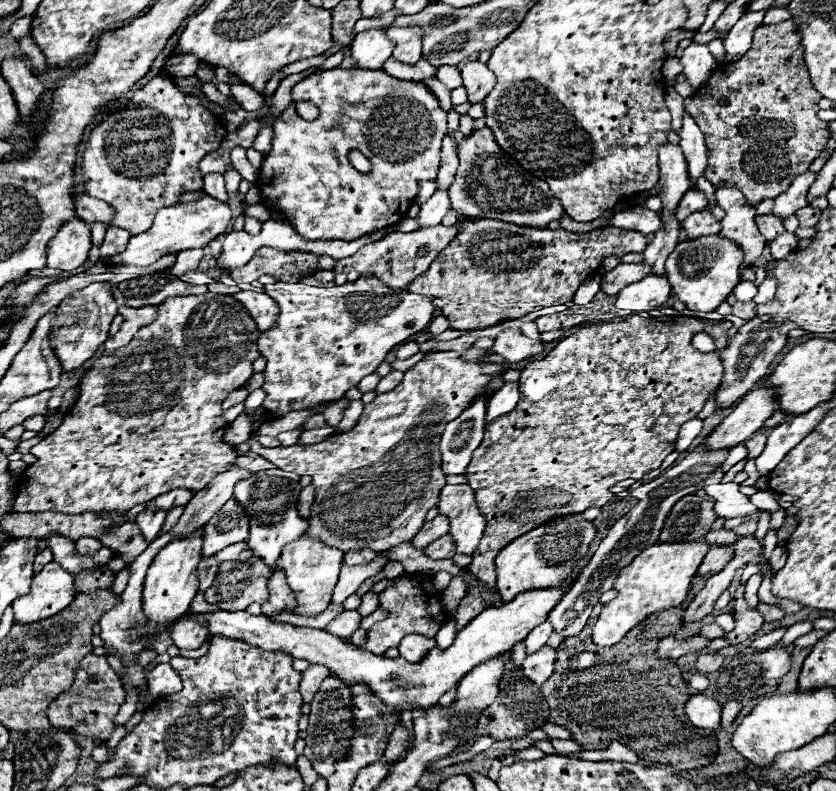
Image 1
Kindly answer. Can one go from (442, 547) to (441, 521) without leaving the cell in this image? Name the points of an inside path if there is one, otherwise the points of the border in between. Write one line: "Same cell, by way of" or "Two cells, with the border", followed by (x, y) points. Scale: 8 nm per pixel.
Two cells, with the border (424, 549), (431, 542), (434, 542), (435, 540), (437, 540), (437, 538), (441, 538), (441, 536), (444, 536), (446, 533), (448, 533)

